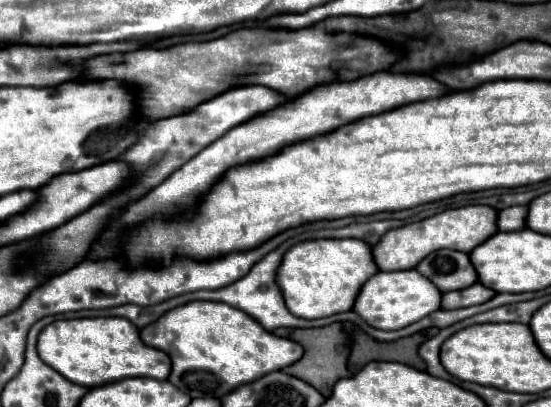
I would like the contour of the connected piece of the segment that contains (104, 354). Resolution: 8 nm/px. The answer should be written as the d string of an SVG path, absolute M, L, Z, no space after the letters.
M81 317L53 321L41 331L37 351L49 367L83 387L97 387L125 377L169 377L169 357L165 357L165 353L159 349L145 345L139 339L139 329L123 317Z

